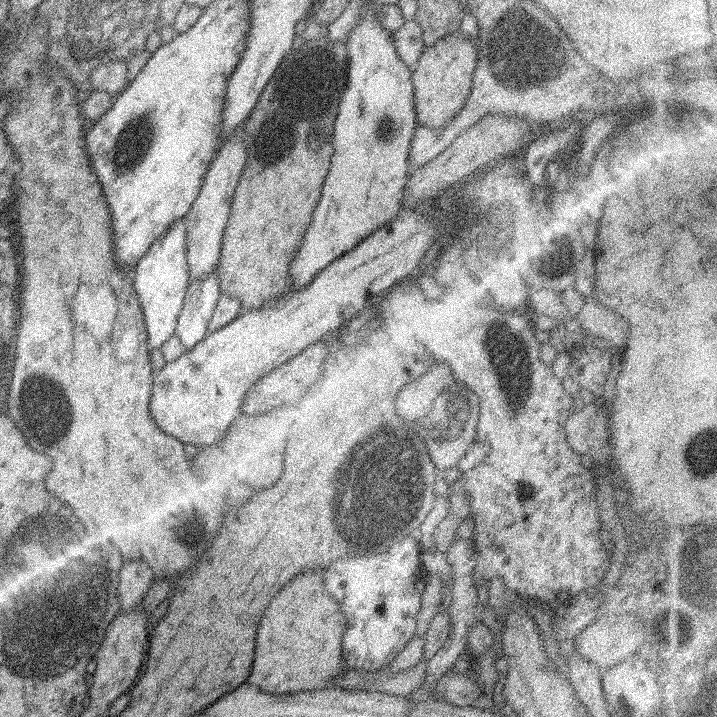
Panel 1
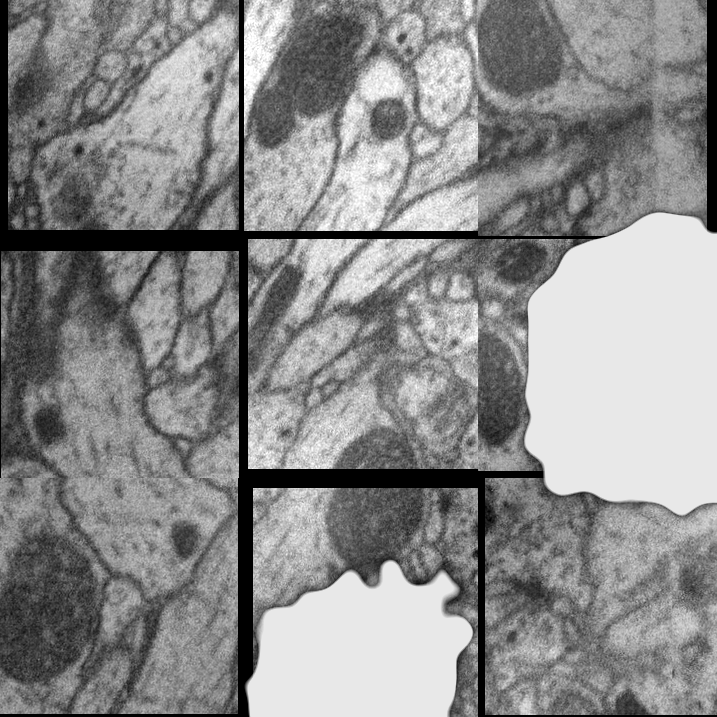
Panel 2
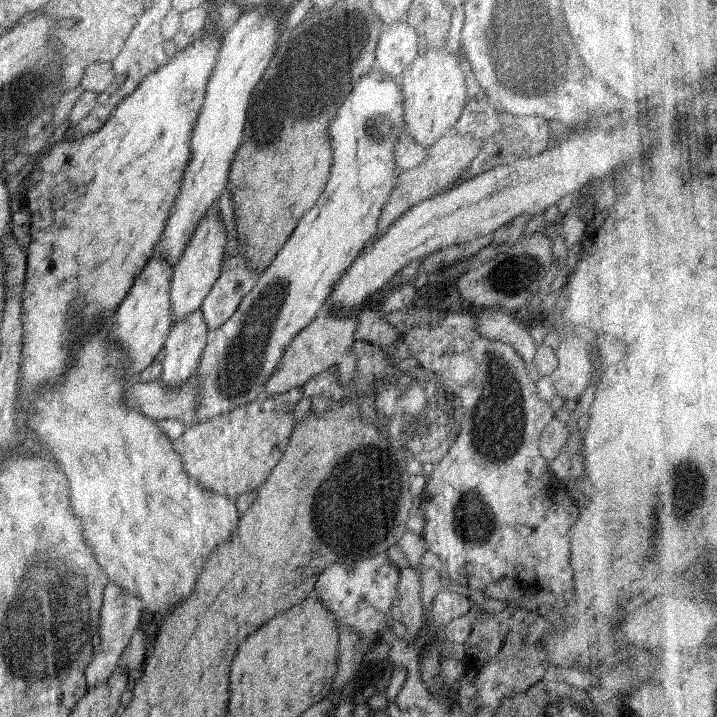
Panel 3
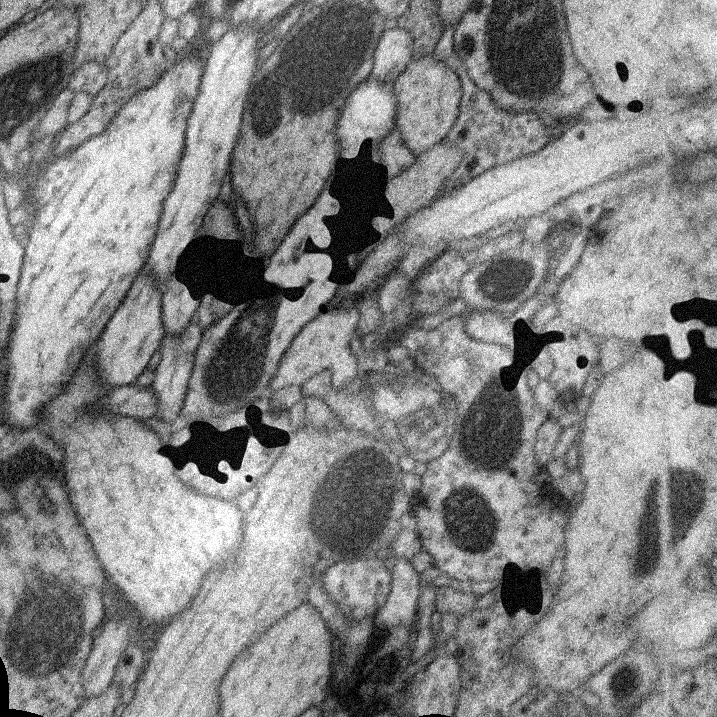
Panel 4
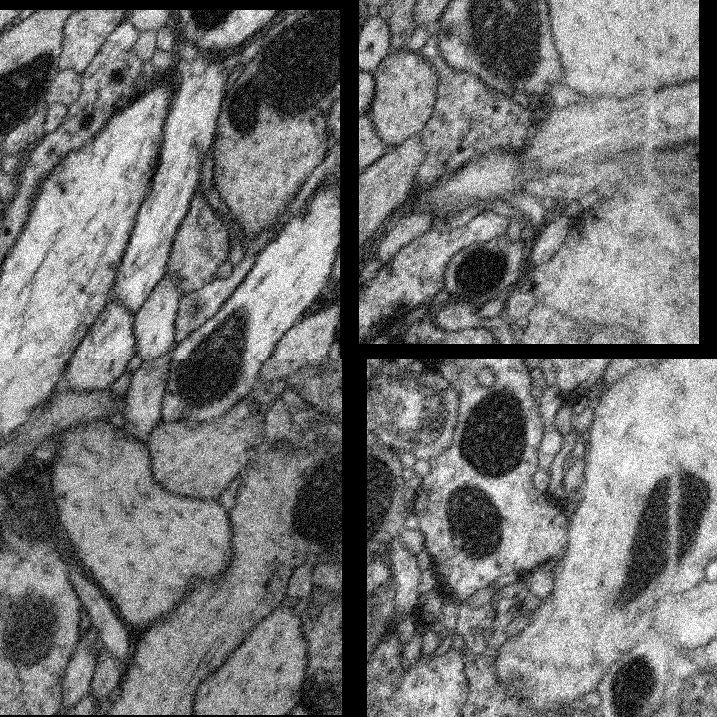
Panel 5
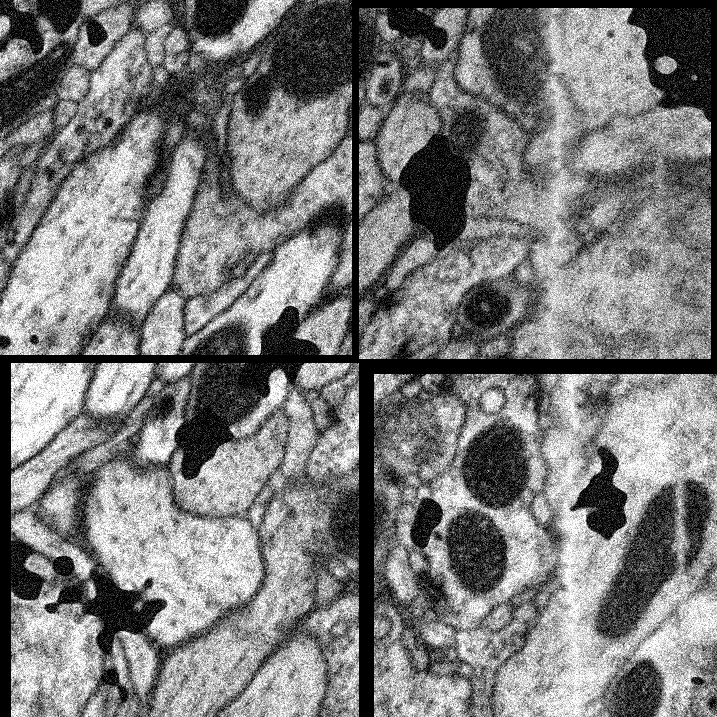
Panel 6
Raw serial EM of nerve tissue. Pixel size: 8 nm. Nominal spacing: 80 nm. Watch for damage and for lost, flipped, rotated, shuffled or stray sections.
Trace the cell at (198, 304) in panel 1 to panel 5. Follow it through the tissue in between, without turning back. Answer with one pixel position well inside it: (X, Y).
(144, 399)

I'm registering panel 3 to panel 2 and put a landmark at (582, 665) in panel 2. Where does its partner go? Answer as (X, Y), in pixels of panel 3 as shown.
(576, 668)

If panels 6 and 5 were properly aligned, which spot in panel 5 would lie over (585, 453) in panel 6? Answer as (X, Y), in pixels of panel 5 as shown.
(582, 447)

